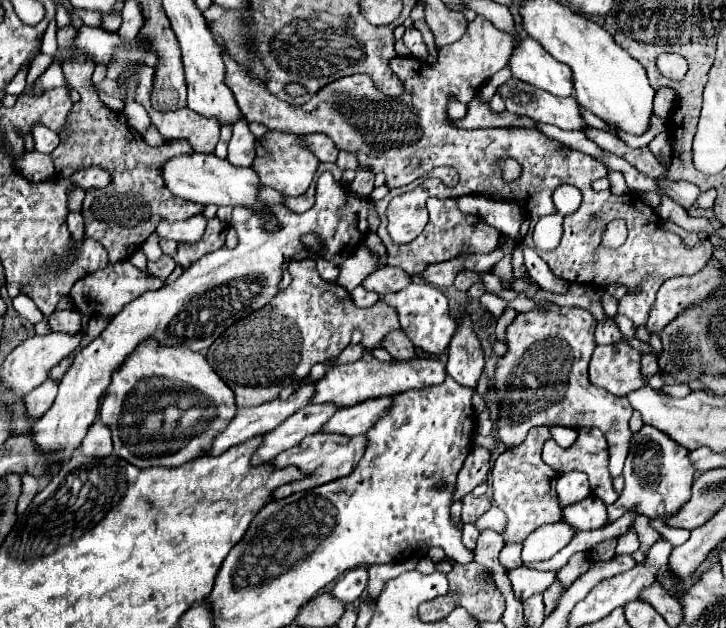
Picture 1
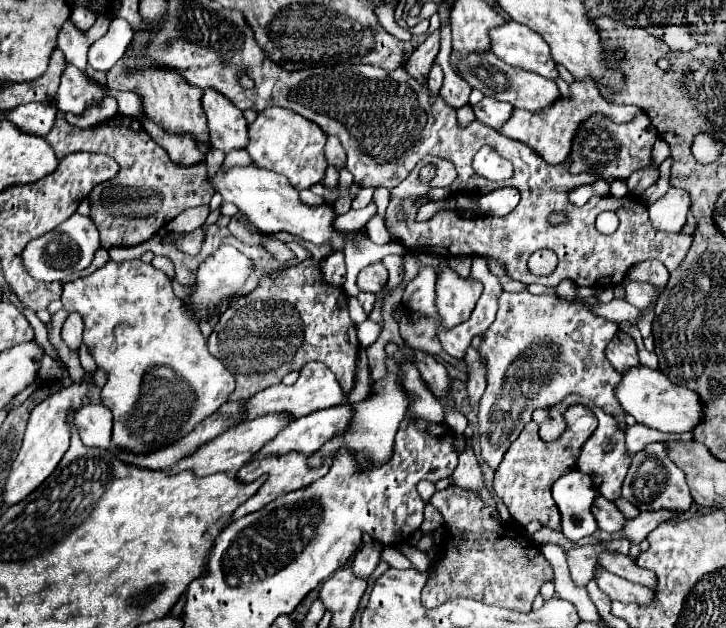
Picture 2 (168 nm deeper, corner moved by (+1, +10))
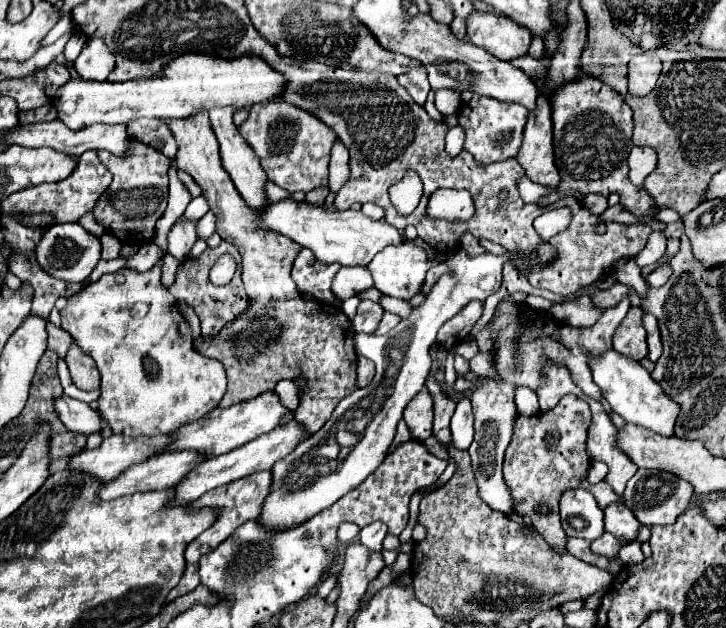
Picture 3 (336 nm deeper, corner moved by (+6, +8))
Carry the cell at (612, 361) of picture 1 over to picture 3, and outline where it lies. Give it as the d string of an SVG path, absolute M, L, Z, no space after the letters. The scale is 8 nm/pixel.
M632 306L626 314L626 318L618 324L612 342L614 348L620 350L620 354L630 356L634 360L642 360L648 356L648 346L646 346L646 330L642 326L642 308L640 306Z

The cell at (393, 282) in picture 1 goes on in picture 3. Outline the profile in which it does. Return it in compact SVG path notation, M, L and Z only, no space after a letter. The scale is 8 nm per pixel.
M340 268L340 272L332 282L332 294L338 300L346 300L372 286L374 286L374 280L368 268Z

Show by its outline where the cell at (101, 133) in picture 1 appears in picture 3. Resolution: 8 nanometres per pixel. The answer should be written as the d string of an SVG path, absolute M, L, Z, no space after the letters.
M138 140L132 142L132 152L126 158L112 156L110 152L98 152L102 164L114 174L110 188L100 196L94 208L98 224L106 228L124 244L150 242L154 236L154 224L162 218L168 202L168 168L170 158L156 152Z

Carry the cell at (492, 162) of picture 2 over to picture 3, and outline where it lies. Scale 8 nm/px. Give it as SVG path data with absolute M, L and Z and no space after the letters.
M472 94L472 100L462 104L458 112L458 124L466 134L464 150L470 152L482 164L516 158L522 146L522 132L524 132L526 120L528 120L528 108L524 108L522 104L510 104L510 102L492 100L488 96Z

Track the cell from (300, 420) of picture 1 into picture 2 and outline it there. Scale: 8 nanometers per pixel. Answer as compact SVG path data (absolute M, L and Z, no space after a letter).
M275 412L275 414L263 414L263 416L257 416L255 420L247 420L247 422L241 422L239 426L233 426L229 428L225 434L213 438L211 442L207 442L205 446L201 446L195 454L183 458L181 462L177 462L177 466L169 468L169 472L181 472L181 470L191 470L195 472L197 476L205 476L205 474L215 474L215 472L229 472L231 476L237 474L237 470L249 462L249 458L253 458L253 454L257 454L257 450L261 450L269 440L273 440L281 430L285 430L295 418L291 414L281 414L281 412Z

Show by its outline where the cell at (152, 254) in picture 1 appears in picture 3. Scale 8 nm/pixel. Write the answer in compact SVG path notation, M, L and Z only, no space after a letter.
M144 244L140 246L140 250L126 262L126 268L130 270L138 270L138 272L146 272L154 266L156 258L160 258L160 250L156 248L156 244Z

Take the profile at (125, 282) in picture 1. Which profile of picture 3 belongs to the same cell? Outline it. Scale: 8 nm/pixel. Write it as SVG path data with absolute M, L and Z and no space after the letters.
M176 164L170 166L170 198L164 216L156 224L154 244L160 248L162 256L154 268L148 272L136 272L122 268L114 274L104 274L98 282L92 282L76 296L68 298L68 306L60 312L62 314L62 328L70 332L74 342L94 358L98 372L102 376L102 396L100 416L112 426L114 434L122 436L156 436L156 434L172 434L178 426L194 422L206 416L212 408L218 406L226 392L226 372L220 362L198 354L192 346L192 334L188 322L178 312L174 296L168 288L162 286L162 258L168 254L168 232L178 216L184 214L188 202L192 200L186 186L176 176Z

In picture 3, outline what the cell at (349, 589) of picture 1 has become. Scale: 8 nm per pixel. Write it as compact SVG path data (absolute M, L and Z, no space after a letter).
M372 522L360 530L360 542L370 550L382 550L382 540L386 536L386 524L384 522Z

